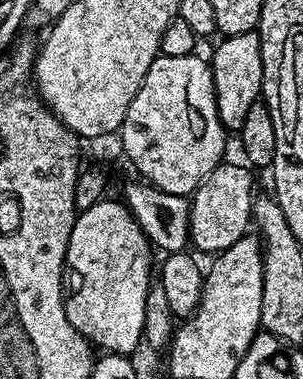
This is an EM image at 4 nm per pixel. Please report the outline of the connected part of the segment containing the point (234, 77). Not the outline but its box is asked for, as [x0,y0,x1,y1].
[210,31,264,132]

